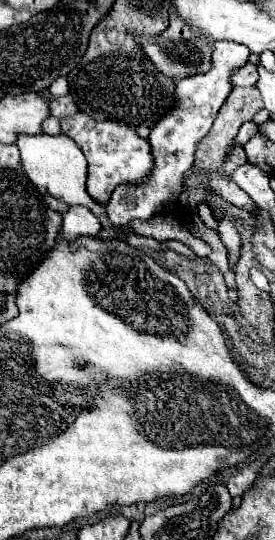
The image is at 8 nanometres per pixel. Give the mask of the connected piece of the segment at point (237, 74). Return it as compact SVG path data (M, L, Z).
M246 62L244 66L232 70L232 84L234 86L254 86L256 80L258 80L258 72L252 62Z

